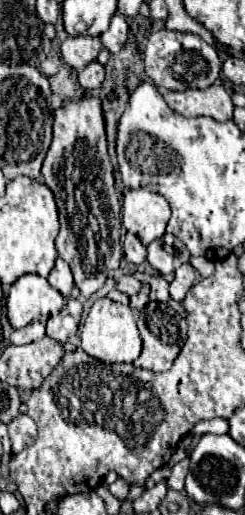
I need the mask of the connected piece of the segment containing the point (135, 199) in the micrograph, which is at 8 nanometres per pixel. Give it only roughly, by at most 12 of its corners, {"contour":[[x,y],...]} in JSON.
{"contour":[[130,190],[122,224],[144,246],[170,220],[168,202],[150,190]]}

